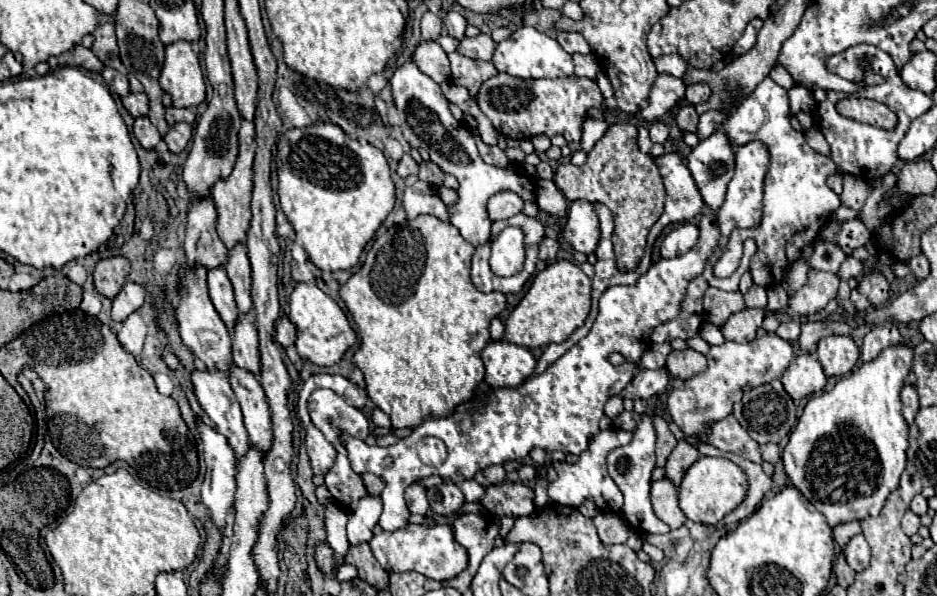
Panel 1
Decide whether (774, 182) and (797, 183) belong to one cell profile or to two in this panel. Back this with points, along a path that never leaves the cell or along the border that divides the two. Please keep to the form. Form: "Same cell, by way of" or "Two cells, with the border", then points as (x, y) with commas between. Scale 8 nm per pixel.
Same cell, by way of (798, 190)

